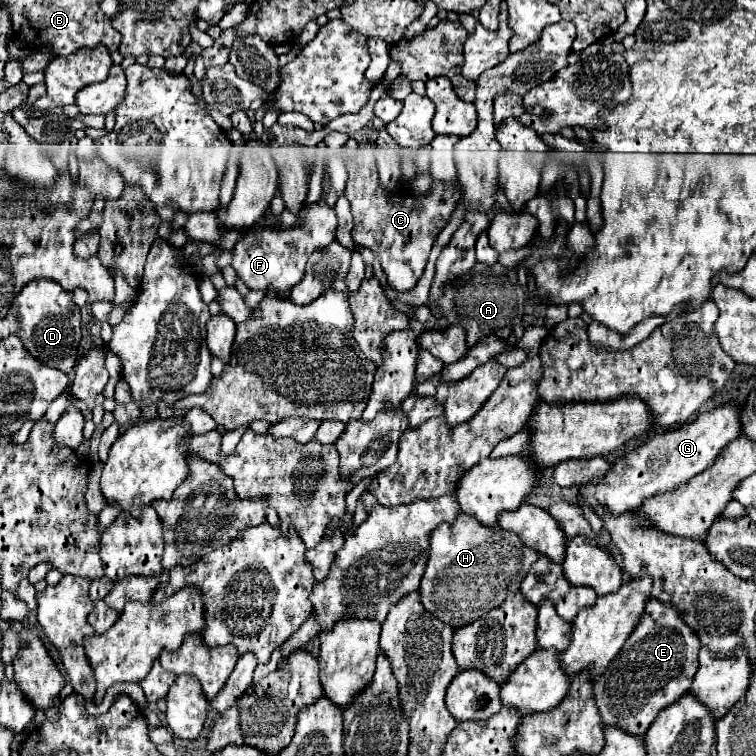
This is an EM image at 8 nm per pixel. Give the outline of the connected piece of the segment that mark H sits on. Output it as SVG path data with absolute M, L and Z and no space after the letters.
M458 514L454 524L440 524L430 534L430 552L420 582L422 606L452 628L470 624L500 606L508 592L518 592L538 552L524 546L514 532L482 526L474 516Z

